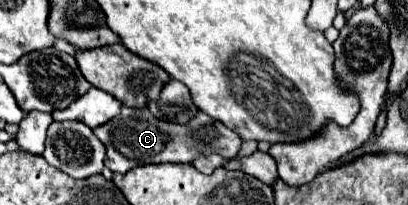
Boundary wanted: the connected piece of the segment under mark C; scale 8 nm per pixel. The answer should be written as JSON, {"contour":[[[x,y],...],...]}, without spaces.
{"contour":[[[123,107],[123,111],[115,119],[97,127],[95,135],[107,147],[105,167],[109,167],[113,173],[127,173],[139,165],[149,163],[193,163],[201,153],[217,153],[225,159],[233,159],[241,147],[241,139],[239,135],[235,135],[235,131],[223,127],[223,123],[211,119],[203,111],[197,111],[197,115],[187,125],[177,125],[155,119],[145,107]]]}

